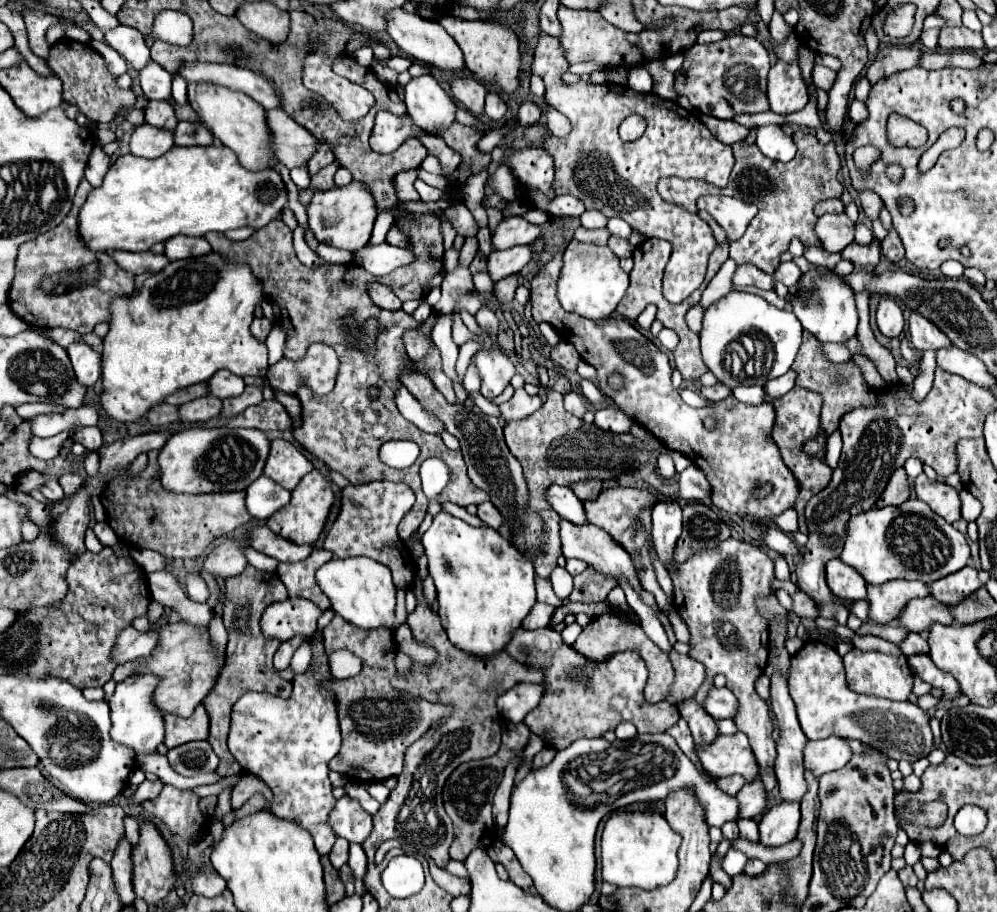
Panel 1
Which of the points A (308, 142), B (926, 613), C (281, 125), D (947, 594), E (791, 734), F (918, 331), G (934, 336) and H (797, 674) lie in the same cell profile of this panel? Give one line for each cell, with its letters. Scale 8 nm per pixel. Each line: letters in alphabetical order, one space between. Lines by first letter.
A C
B
D
E
F G
H

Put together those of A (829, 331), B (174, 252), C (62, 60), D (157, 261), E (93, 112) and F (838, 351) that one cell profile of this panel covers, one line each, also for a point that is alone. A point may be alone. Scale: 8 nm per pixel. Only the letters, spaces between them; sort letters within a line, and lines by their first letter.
A
B
C E
D
F

